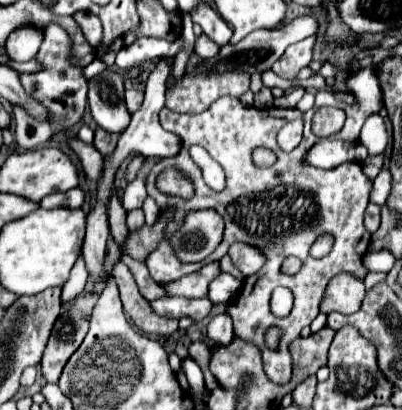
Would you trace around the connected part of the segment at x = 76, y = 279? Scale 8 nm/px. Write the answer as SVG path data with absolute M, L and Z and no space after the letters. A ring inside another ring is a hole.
M83 255L77 259L77 265L73 265L71 269L71 277L69 281L63 285L63 303L71 303L77 295L83 293L85 289L85 283L87 283L87 269L85 269L85 259Z

